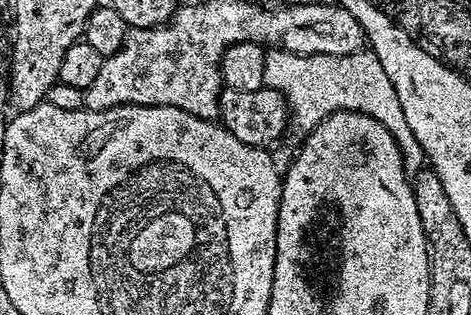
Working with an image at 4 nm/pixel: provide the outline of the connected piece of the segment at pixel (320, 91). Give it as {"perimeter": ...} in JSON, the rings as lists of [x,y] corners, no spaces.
{"perimeter":[[[270,49],[266,54],[264,63],[264,86],[275,89],[282,93],[283,99],[289,109],[289,132],[305,135],[321,123],[328,115],[339,113],[340,111],[352,111],[353,113],[363,113],[376,123],[384,123],[388,131],[396,139],[396,143],[402,152],[402,162],[407,174],[413,175],[424,168],[424,158],[420,143],[416,143],[416,135],[412,131],[408,119],[404,115],[404,107],[400,107],[400,98],[396,95],[396,87],[392,87],[392,79],[388,79],[387,72],[384,71],[380,59],[372,51],[353,53],[352,55],[300,55],[299,53],[286,53],[283,49]]]}

